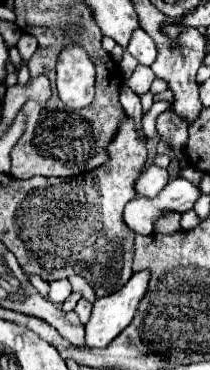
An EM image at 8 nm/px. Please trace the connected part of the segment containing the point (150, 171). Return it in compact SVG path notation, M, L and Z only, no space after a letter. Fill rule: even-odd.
M149 164L143 168L143 172L139 174L137 182L135 182L135 190L139 196L157 196L163 186L169 182L169 176L167 176L167 170L165 168L159 168L155 164Z

